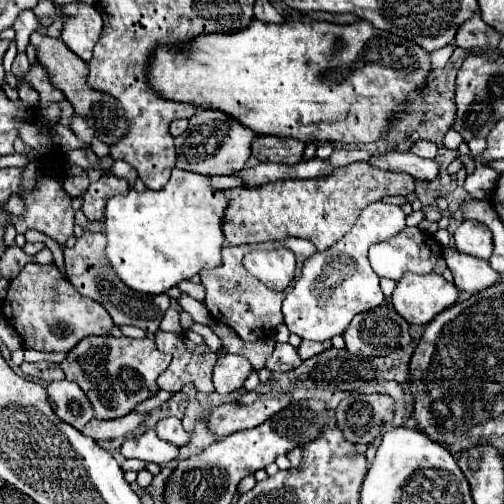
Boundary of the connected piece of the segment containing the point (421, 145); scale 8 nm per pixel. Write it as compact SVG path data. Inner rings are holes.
M421 140L421 142L413 144L411 152L417 154L417 156L421 156L421 158L435 158L435 154L437 154L437 146L435 146L433 142L423 142L423 140Z

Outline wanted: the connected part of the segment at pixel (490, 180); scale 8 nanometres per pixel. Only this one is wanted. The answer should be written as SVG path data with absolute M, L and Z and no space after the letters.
M481 154L476 155L473 160L476 166L475 172L471 176L467 176L464 188L475 199L489 199L489 195L493 193L493 184L497 184L499 174L493 168L487 168L481 164Z

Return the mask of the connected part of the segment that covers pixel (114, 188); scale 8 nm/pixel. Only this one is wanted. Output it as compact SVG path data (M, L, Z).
M103 174L83 194L83 208L81 210L89 220L99 220L99 218L103 218L105 202L115 194L125 194L127 190L129 190L127 180L117 178L113 174Z

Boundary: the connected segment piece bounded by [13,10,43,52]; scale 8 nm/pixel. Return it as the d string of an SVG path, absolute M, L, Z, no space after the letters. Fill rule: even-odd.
M25 10L25 12L21 12L21 14L17 16L15 24L13 24L13 30L17 32L15 44L17 44L17 50L19 50L19 52L27 52L29 36L31 36L37 28L41 28L41 26L43 26L43 24L39 22L39 18L37 18L31 10Z

